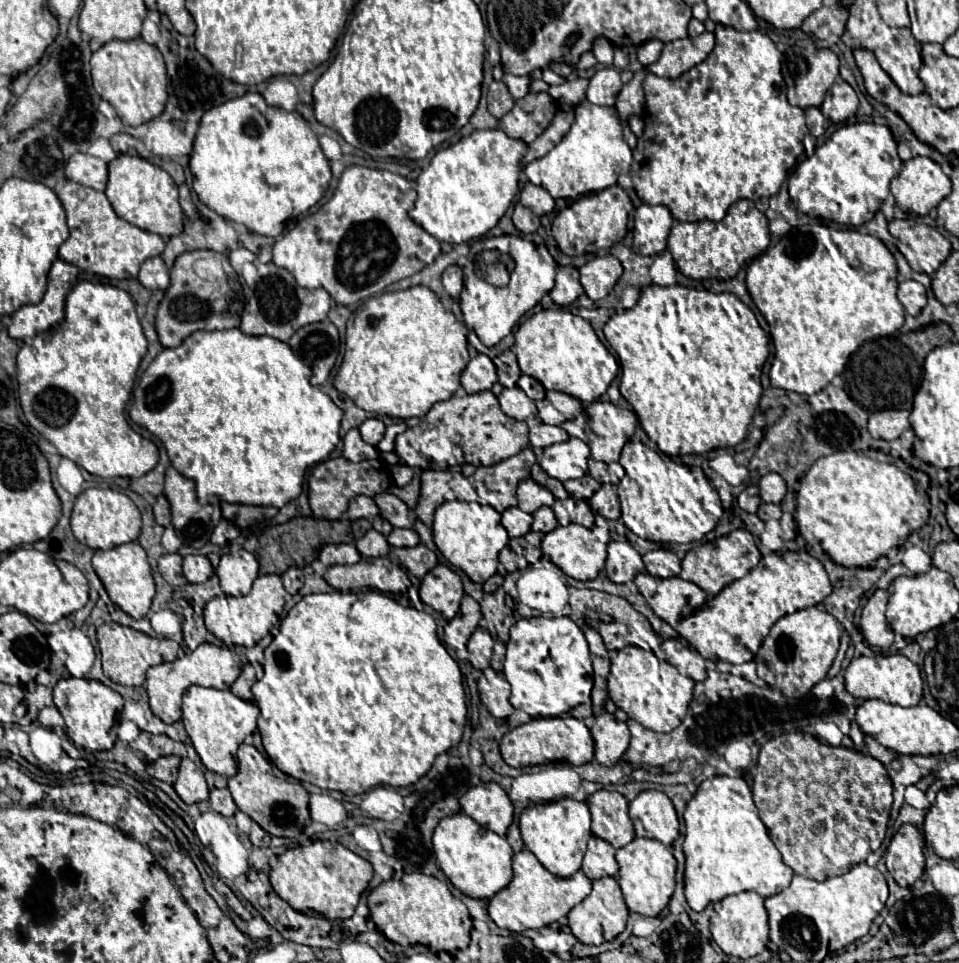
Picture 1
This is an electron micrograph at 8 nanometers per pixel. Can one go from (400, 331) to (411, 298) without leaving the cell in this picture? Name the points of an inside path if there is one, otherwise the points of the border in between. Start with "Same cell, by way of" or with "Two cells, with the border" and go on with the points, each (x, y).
Same cell, by way of (398, 326)

